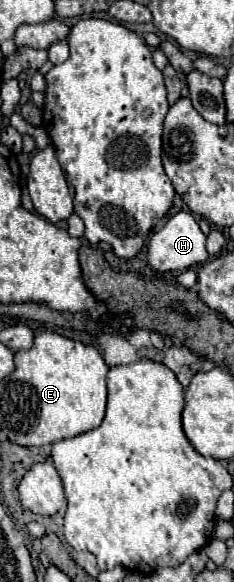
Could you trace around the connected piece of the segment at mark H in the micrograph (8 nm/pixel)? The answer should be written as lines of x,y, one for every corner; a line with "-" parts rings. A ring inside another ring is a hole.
190,211
176,213
160,231
156,231
148,241
148,263
156,271
182,271
200,265
208,259
206,235
200,231
196,219

